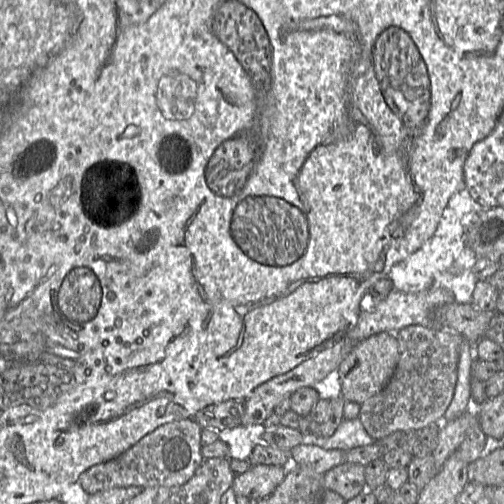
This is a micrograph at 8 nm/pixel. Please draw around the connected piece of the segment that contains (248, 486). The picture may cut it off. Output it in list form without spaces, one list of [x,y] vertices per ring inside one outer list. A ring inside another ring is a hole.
[[[251,465],[246,472],[234,477],[231,487],[236,496],[259,501],[269,496],[285,476],[282,466]]]

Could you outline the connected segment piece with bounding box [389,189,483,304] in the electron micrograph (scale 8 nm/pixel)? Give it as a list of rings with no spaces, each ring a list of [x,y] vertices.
[[[466,189],[457,192],[444,208],[433,236],[405,260],[395,264],[389,278],[393,288],[405,293],[415,293],[430,288],[450,290],[459,304],[471,304],[472,294],[477,283],[473,267],[477,261],[476,253],[468,246],[468,228],[483,208],[475,202]]]

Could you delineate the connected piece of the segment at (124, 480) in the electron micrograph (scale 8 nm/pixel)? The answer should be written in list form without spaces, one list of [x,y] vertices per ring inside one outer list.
[[[193,418],[161,425],[120,456],[84,471],[80,476],[81,486],[87,494],[92,495],[117,487],[182,485],[194,475],[204,460],[201,454],[201,431],[202,427]]]

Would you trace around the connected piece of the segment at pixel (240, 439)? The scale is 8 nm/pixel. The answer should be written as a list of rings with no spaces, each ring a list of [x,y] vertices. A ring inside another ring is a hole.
[[[263,424],[239,426],[217,431],[219,439],[229,447],[228,459],[248,461],[255,446],[262,444]]]

